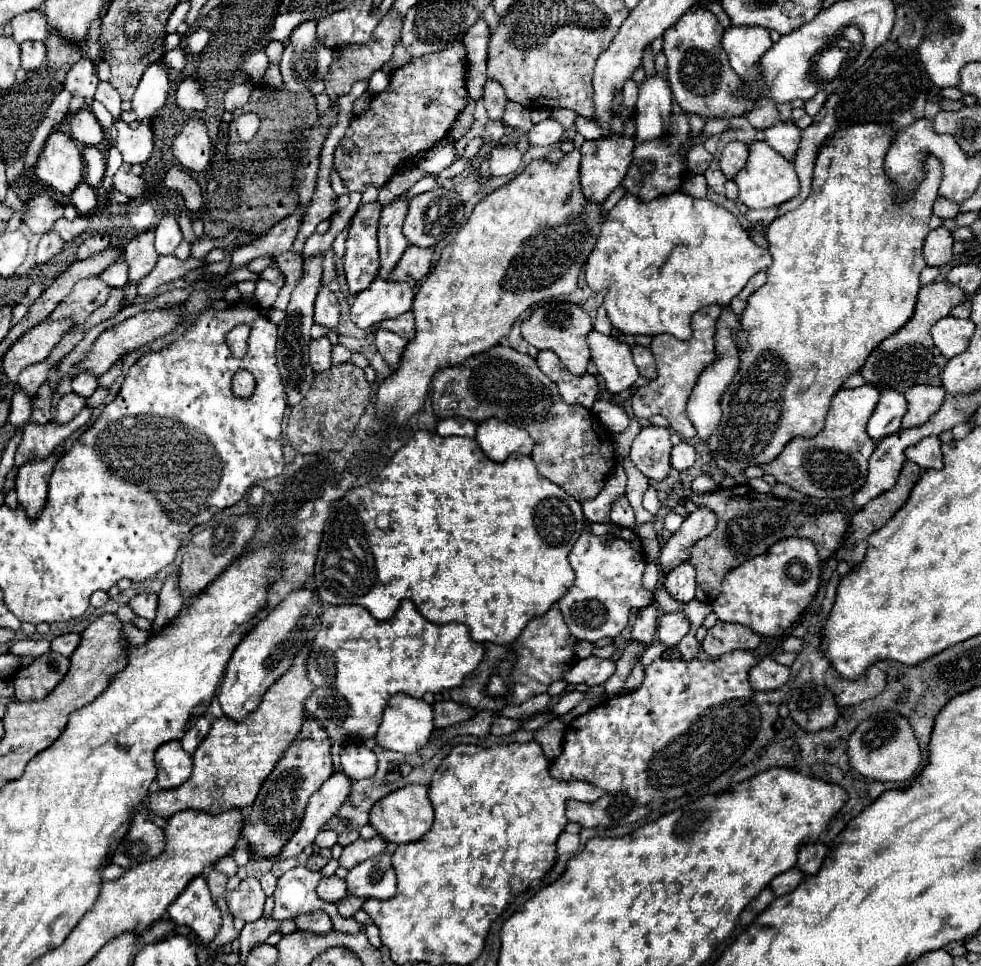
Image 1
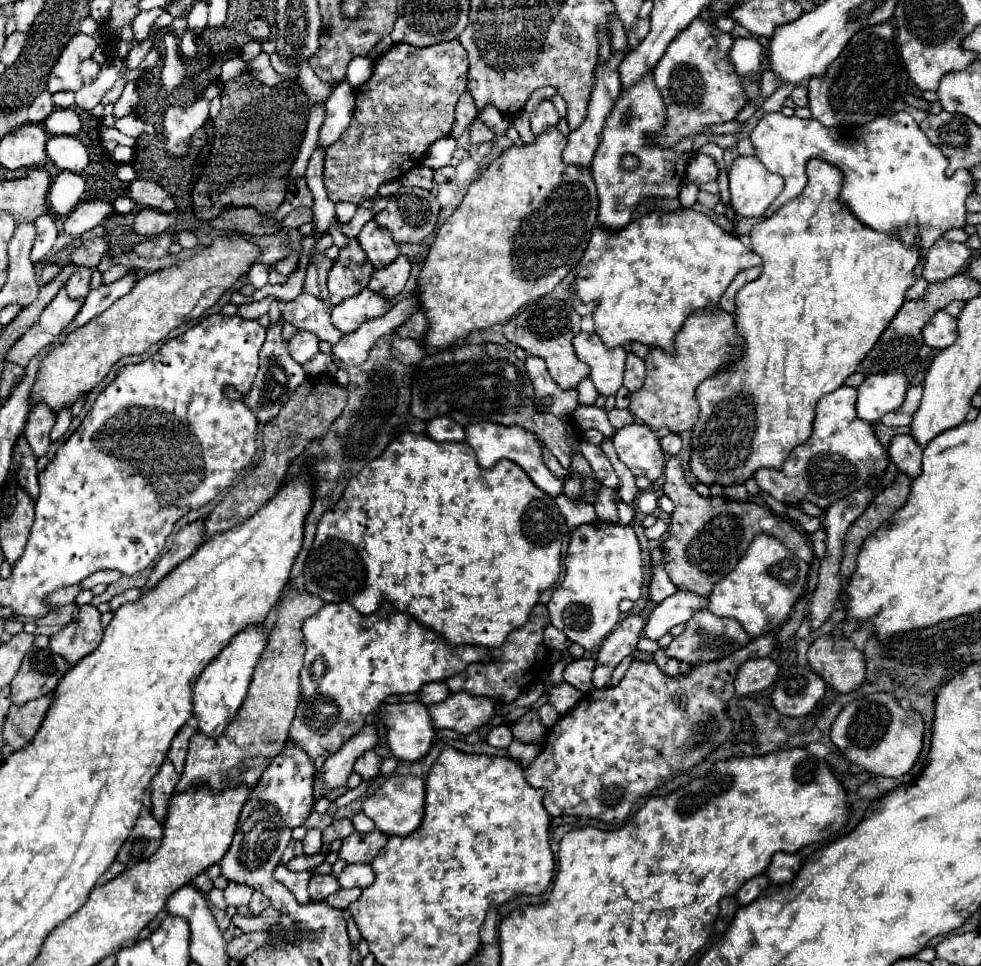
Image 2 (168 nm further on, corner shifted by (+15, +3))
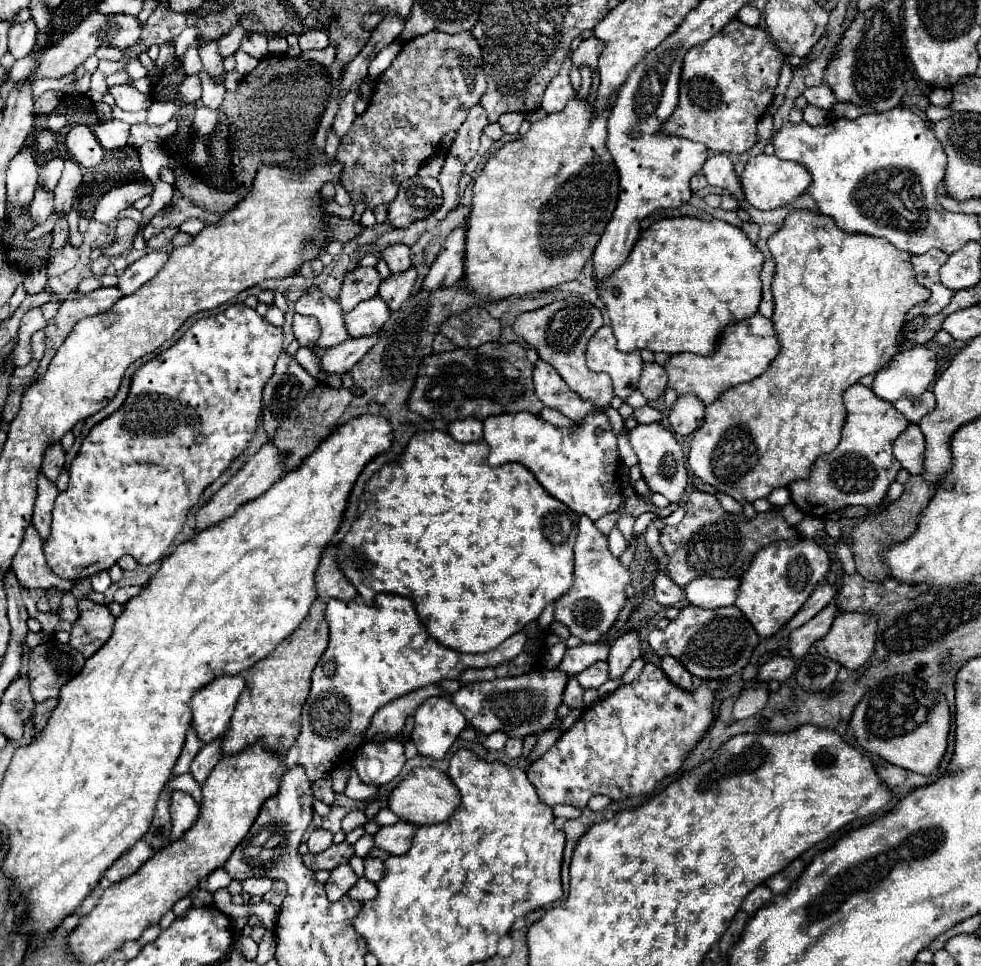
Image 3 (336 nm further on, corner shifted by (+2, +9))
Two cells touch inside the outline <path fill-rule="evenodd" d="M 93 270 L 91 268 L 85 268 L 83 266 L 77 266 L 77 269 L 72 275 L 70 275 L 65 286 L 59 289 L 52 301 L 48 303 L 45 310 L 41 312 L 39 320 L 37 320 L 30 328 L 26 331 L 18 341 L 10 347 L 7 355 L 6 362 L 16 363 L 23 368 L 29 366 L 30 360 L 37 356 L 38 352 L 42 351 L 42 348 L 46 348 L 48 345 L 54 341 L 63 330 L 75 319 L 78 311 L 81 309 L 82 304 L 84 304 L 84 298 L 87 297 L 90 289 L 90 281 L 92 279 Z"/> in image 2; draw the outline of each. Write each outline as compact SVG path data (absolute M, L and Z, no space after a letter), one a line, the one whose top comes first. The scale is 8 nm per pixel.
M77 266L77 269L70 275L65 283L66 294L69 294L71 299L86 298L90 289L90 281L92 279L93 270L83 266Z
M65 286L59 289L45 310L18 341L10 347L6 362L16 363L23 368L29 366L30 360L46 348L75 319L84 304L84 298L71 299L66 294Z

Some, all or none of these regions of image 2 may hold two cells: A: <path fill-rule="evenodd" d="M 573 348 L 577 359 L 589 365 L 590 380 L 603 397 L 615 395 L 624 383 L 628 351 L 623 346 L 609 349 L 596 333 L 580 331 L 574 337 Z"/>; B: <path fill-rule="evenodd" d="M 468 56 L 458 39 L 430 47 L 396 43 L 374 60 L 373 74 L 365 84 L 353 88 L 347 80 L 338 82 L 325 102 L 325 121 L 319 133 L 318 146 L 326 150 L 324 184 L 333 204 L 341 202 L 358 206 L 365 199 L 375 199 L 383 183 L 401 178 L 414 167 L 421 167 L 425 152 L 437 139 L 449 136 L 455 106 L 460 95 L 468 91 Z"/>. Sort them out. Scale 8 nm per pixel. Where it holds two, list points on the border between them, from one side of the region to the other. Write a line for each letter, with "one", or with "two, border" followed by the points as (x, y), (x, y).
A: one
B: two, border (355, 89), (353, 91), (355, 103), (350, 122), (339, 138), (326, 149)

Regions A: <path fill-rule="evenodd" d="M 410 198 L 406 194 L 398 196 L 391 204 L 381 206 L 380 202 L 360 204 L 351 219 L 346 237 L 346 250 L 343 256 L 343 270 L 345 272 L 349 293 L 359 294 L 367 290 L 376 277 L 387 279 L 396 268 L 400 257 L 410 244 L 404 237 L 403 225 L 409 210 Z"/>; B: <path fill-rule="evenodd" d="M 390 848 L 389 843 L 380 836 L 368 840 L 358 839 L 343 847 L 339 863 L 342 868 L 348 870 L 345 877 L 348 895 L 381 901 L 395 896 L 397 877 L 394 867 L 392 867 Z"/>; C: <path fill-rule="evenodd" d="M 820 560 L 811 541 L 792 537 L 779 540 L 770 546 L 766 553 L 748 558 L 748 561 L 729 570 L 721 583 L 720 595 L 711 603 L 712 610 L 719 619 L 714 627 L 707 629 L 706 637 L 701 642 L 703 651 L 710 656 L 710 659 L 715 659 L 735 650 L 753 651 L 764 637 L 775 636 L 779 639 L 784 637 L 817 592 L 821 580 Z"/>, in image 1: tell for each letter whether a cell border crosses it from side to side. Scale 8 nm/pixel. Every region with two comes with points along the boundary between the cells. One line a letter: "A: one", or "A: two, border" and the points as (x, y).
A: two, border (382, 207), (376, 233), (379, 259), (376, 276)
B: two, border (389, 850), (383, 850), (375, 856), (368, 857), (348, 871)
C: two, border (719, 620), (742, 623), (763, 637)

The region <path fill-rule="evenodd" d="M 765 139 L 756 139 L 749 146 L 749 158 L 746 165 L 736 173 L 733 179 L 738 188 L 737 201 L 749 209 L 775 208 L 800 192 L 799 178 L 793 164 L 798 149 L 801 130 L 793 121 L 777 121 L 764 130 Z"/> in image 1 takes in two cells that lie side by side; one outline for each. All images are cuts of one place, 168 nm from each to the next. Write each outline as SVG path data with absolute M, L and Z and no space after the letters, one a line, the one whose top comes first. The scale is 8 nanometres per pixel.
M777 121L764 130L764 135L765 142L776 153L782 154L788 161L793 161L801 139L801 130L793 121Z
M756 139L750 144L746 165L736 173L733 180L738 186L737 201L749 209L775 208L795 198L800 192L799 178L793 161L788 161L782 154L776 153L765 139Z

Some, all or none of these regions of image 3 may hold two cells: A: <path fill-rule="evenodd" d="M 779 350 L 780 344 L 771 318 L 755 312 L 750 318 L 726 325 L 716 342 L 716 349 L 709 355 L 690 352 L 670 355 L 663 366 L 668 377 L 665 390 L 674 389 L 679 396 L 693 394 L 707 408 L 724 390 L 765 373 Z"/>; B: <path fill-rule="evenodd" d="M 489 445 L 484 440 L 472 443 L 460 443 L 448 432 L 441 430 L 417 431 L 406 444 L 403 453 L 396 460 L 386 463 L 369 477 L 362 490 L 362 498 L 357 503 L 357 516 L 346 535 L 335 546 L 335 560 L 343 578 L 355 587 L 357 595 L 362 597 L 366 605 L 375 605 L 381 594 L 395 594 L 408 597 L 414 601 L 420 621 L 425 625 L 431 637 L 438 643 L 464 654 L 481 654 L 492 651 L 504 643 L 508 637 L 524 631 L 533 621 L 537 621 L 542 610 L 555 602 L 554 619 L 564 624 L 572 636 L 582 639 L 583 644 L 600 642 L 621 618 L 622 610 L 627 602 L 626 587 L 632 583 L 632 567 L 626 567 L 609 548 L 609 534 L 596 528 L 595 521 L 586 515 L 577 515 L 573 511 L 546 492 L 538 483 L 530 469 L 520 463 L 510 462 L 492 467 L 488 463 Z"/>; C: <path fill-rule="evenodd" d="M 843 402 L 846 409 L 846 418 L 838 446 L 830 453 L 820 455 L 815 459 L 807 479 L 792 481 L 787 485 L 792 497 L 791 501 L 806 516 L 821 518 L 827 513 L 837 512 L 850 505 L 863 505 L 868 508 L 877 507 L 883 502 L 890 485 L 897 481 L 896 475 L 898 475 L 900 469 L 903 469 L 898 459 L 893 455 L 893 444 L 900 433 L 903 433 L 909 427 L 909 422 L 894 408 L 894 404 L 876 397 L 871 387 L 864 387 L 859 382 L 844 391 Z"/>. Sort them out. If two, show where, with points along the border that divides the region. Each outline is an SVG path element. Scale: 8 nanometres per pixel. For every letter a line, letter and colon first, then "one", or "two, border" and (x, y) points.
A: one
B: two, border (578, 515), (576, 520), (576, 536), (573, 544), (573, 580), (568, 590), (554, 601)
C: one

